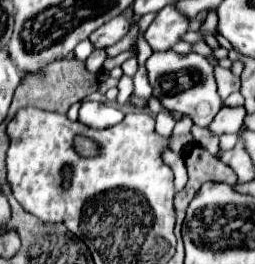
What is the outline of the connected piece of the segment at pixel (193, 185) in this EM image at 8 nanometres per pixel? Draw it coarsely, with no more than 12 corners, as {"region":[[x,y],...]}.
{"region":[[204,147],[186,155],[184,211],[206,179],[228,185],[236,173]]}

